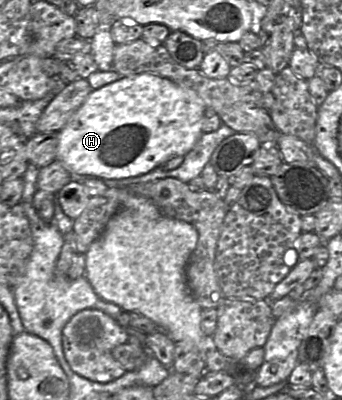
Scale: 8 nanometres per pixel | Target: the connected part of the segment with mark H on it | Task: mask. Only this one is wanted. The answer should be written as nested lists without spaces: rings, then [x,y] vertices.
[[[150,73],[121,77],[112,83],[92,90],[82,105],[68,120],[66,125],[58,132],[56,160],[58,160],[71,175],[87,175],[87,177],[100,179],[124,179],[141,176],[174,157],[185,156],[190,152],[203,134],[202,120],[206,113],[207,109],[203,100],[193,90],[182,87],[167,78]]]

